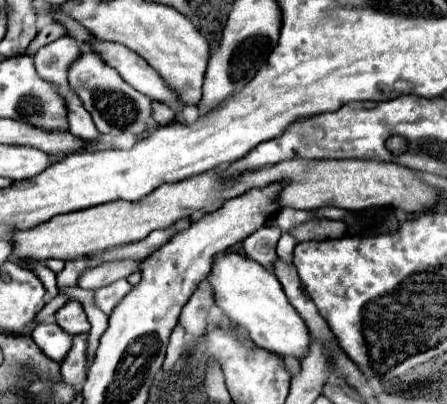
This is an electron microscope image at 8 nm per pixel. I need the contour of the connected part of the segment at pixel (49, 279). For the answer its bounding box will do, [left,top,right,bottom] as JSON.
[31,263,59,297]

